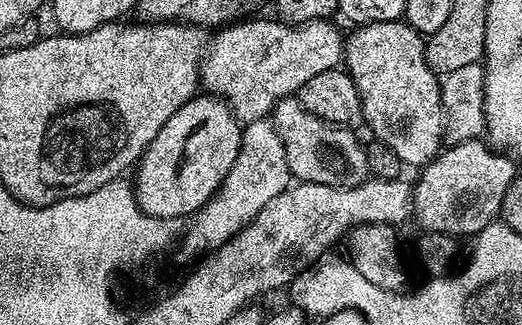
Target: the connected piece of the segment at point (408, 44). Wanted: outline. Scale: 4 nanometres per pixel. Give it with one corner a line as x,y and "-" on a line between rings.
383,21
370,23
351,30
344,42
343,68
354,79
362,99
364,125
394,156
408,165
423,167
442,152
446,141
446,110
440,94
441,78
426,63
425,38
408,26
408,22

